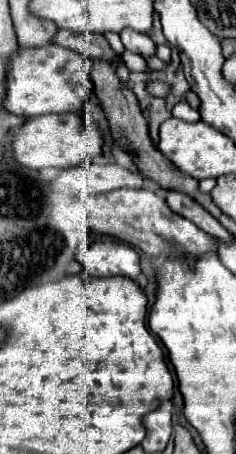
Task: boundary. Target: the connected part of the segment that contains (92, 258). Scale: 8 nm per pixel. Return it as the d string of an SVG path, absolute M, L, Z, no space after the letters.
M94 243L76 253L76 261L80 261L84 271L90 277L130 277L138 279L140 265L138 255L128 245L114 243Z

